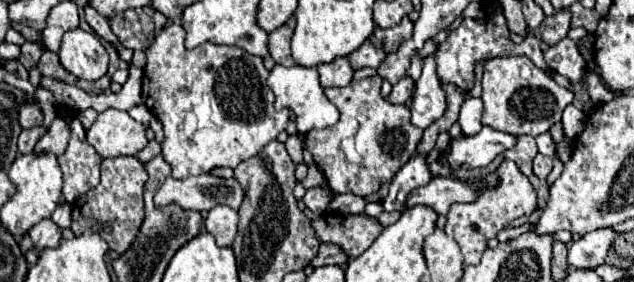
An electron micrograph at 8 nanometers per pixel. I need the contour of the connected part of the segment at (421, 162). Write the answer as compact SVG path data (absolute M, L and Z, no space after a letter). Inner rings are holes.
M416 154L414 158L410 158L410 162L396 174L396 178L392 178L390 182L390 192L388 196L382 200L384 212L400 212L406 208L406 200L408 194L414 188L420 188L424 184L428 184L432 180L432 172L430 166L426 162L426 156Z

